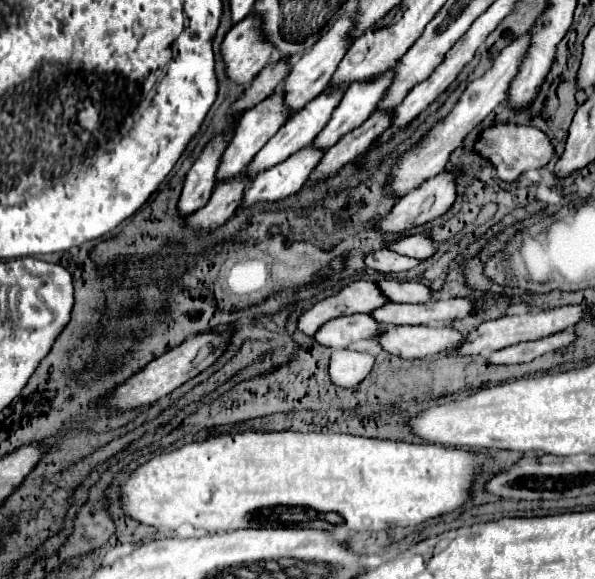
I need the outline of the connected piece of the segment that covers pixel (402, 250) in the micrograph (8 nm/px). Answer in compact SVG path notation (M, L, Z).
M420 233L402 237L402 239L396 239L396 241L388 241L386 247L400 253L400 255L414 257L414 259L426 259L426 257L434 255L434 251L436 251L432 239L428 239L426 235L420 235Z

